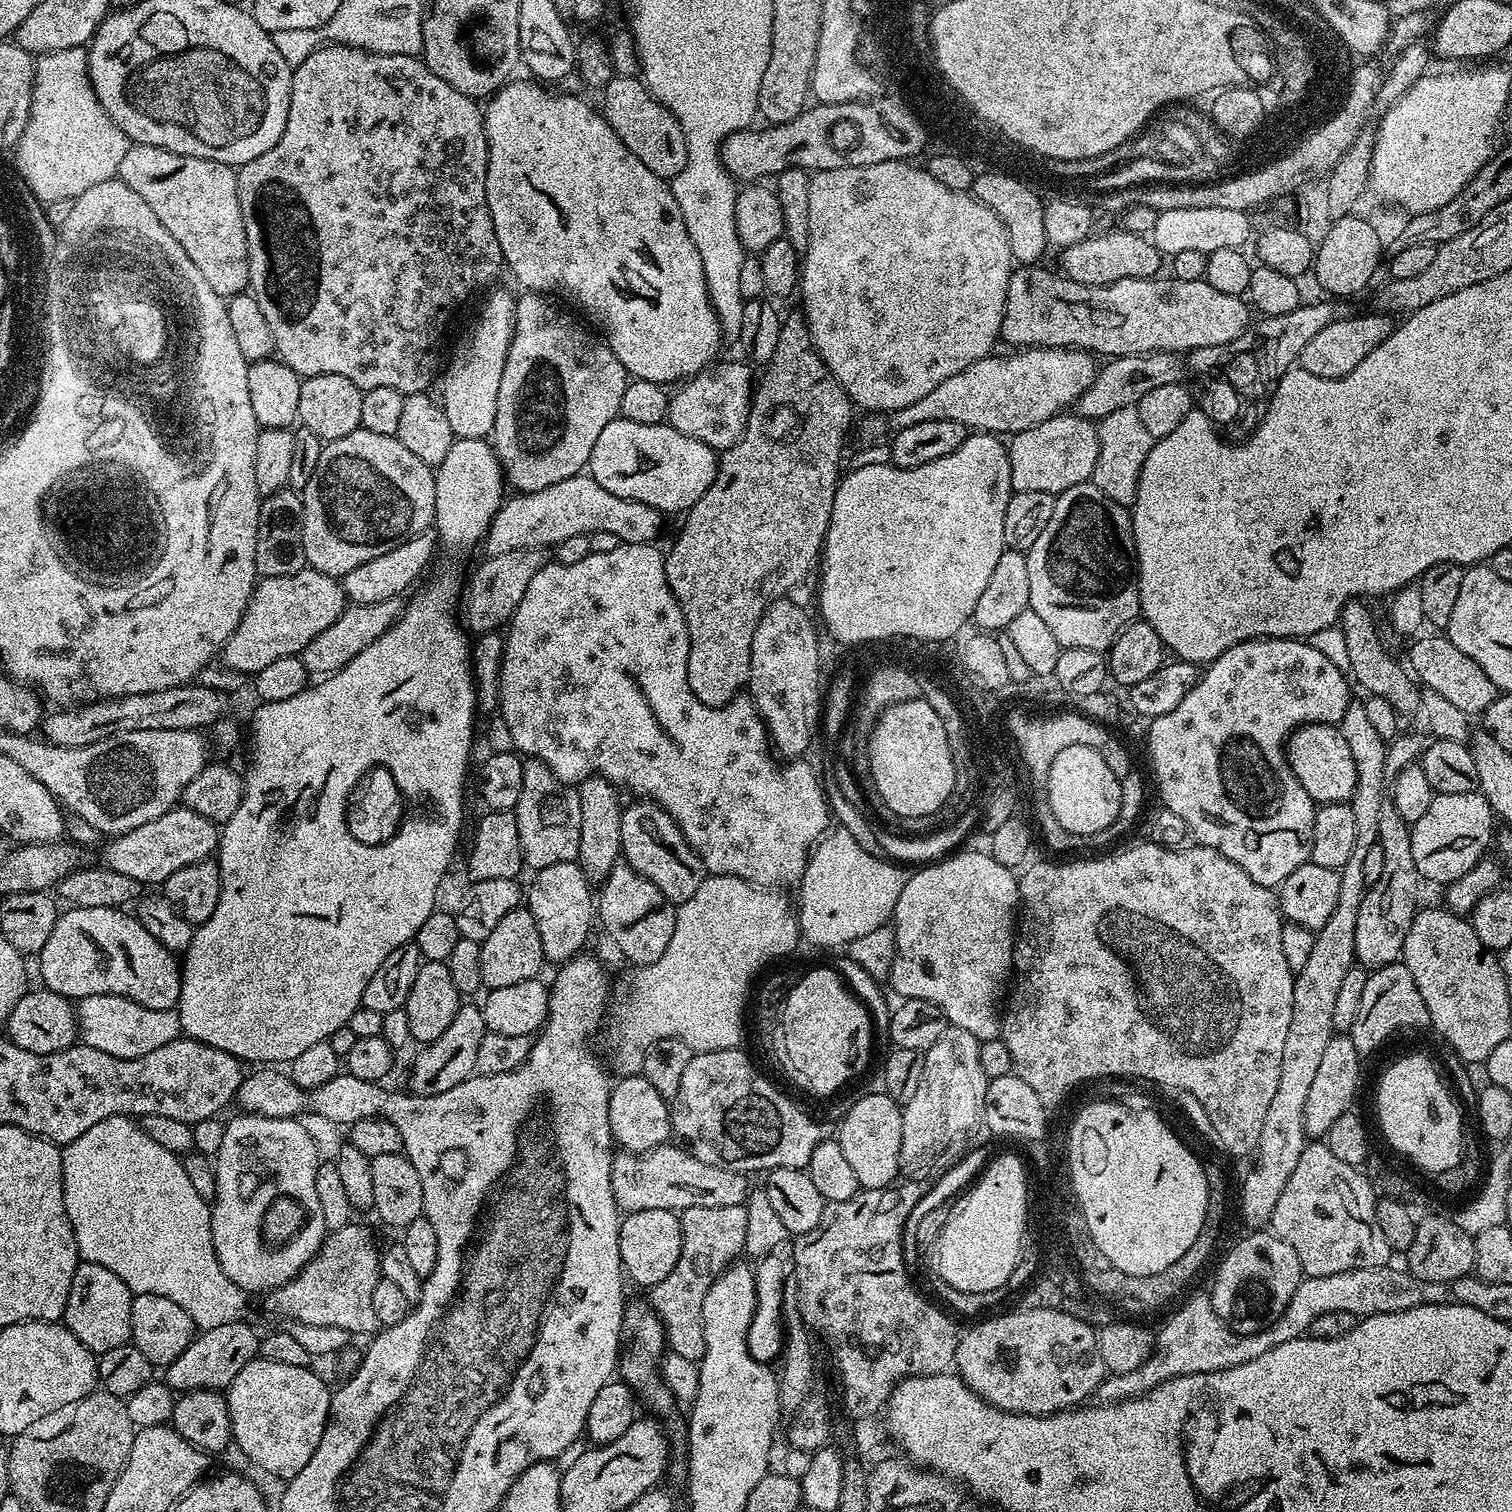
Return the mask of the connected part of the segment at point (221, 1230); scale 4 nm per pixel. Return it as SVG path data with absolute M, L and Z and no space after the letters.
M239 1114L224 1125L222 1134L222 1146L217 1150L214 1157L214 1167L216 1169L216 1199L211 1201L212 1209L212 1248L216 1252L218 1262L226 1274L239 1288L243 1288L245 1293L264 1292L271 1293L273 1290L282 1287L286 1282L294 1279L316 1256L326 1235L324 1219L322 1218L322 1206L318 1202L318 1189L314 1187L314 1178L318 1167L316 1160L316 1144L312 1141L312 1136L308 1133L308 1128L299 1119L279 1120L278 1118L266 1118L265 1116L253 1116L251 1114Z

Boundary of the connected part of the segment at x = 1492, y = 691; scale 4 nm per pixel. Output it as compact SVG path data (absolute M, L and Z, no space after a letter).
M1421 635L1411 641L1413 644L1412 649L1408 652L1409 661L1407 660L1407 663L1410 668L1410 663L1412 663L1411 671L1414 673L1415 679L1423 687L1438 690L1438 694L1442 694L1442 698L1446 698L1446 702L1458 706L1458 710L1469 714L1475 714L1475 712L1482 714L1498 695L1494 682L1490 682L1490 678L1486 678L1486 670L1482 670L1482 666L1478 666L1478 662L1474 662L1474 658L1470 658L1470 654L1462 654L1462 650L1458 650L1454 646L1454 642L1448 640L1447 635L1436 635L1440 636Z

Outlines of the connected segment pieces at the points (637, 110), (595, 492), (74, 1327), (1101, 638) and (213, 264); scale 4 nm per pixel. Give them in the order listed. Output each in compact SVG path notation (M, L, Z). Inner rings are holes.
M632 74L629 76L613 75L611 82L602 89L602 96L604 96L602 115L608 119L608 124L614 130L614 134L622 138L624 145L651 172L671 178L684 169L690 147L689 137L682 130L679 118L652 96L643 79Z
M581 474L554 482L554 486L546 486L537 492L521 491L513 500L505 499L488 528L482 548L488 556L519 548L548 550L571 536L588 536L594 532L618 534L626 544L650 544L659 541L664 520L665 513L654 506L630 498L618 498L618 494L610 494L610 490L598 486L591 474Z
M89 1260L83 1261L74 1270L74 1282L70 1282L70 1298L66 1298L62 1323L92 1353L114 1350L114 1346L122 1346L131 1341L130 1310L133 1295L126 1282L118 1278L118 1274L106 1270L106 1266L98 1266Z
M1091 482L1070 486L1056 496L1054 514L1050 514L1046 530L1042 530L1042 535L1034 546L1030 546L1026 555L1030 570L1028 606L1046 621L1046 626L1054 633L1054 638L1058 638L1061 648L1107 653L1116 635L1141 615L1136 543L1129 509L1111 501Z
M133 143L122 158L118 176L134 194L142 194L146 206L158 214L158 222L178 238L178 246L190 254L202 278L222 297L236 296L249 287L246 226L238 202L237 169L206 158L174 154L165 148Z

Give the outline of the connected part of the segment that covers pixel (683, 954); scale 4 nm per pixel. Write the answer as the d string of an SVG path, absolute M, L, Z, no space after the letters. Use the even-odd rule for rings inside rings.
M705 875L704 880L686 898L684 904L676 908L674 935L670 946L658 962L637 967L632 976L632 984L624 992L611 997L606 1012L606 1032L608 1044L612 1047L612 1064L620 1076L639 1073L644 1067L644 1055L654 1042L666 1038L678 1038L692 1048L693 1053L710 1050L726 1050L741 1047L744 1036L744 1003L749 1003L748 987L763 964L784 956L796 948L796 940L801 939L798 916L788 905L788 900L779 888L762 888L737 876Z

